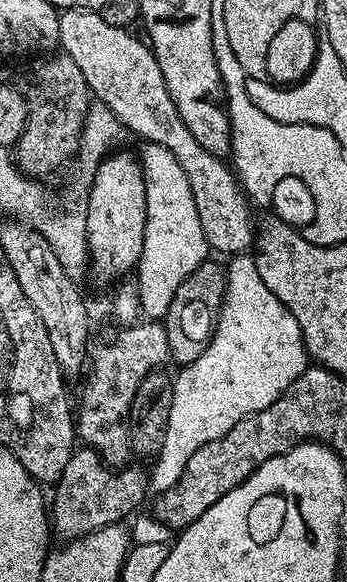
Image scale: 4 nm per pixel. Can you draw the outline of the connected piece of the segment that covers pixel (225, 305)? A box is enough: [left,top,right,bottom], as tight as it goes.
[148,256,306,496]

